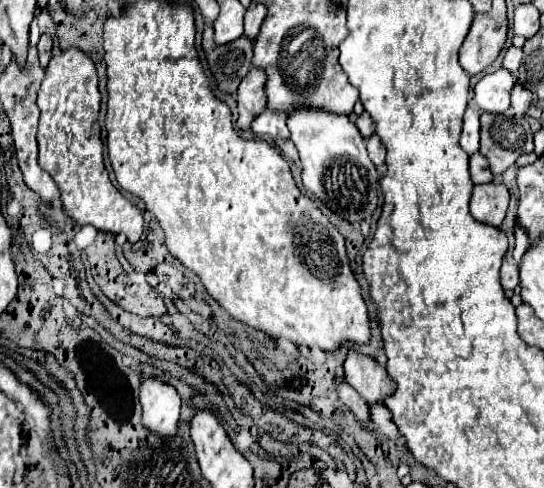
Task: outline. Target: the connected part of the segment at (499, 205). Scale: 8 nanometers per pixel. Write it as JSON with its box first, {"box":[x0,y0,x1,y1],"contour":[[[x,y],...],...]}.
{"box":[469,184,509,228],"contour":[[[483,184],[473,188],[473,198],[469,204],[471,216],[483,224],[499,228],[509,206],[509,192],[503,184]]]}

